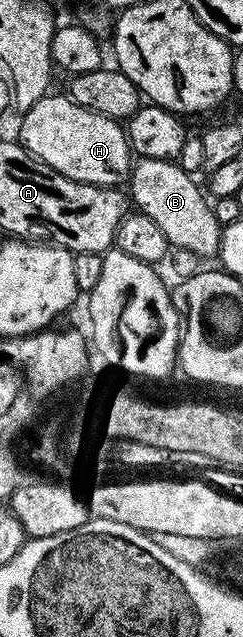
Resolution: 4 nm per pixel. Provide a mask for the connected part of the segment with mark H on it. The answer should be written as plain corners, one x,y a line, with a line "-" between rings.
46,95
24,110
19,143
26,154
72,181
84,185
120,186
128,178
135,161
124,128
102,113
79,107
67,95
53,96

